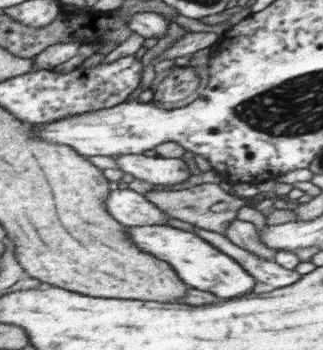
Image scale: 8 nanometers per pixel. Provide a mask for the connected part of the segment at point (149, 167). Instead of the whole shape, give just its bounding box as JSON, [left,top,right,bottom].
[112,154,191,184]

